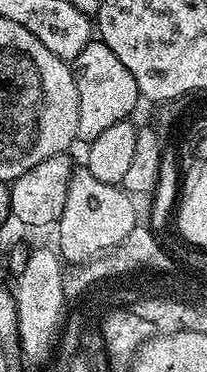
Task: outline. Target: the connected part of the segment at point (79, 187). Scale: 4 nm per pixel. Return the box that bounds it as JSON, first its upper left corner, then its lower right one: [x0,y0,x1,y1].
[56,165,138,264]

